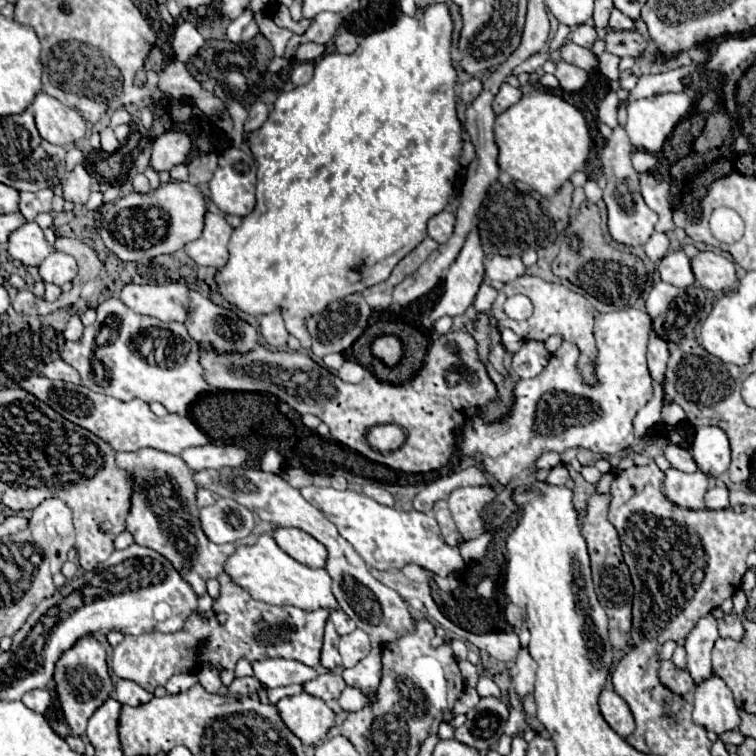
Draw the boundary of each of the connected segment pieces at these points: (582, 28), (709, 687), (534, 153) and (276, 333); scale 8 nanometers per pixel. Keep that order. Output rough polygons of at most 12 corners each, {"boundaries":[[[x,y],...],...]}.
{"boundaries":[[[578,25],[570,37],[576,45],[592,47],[596,29],[590,25]],[[718,675],[694,685],[694,723],[720,735],[740,725]],[[530,84],[494,121],[498,167],[550,197],[592,139],[574,105]],[[282,315],[260,317],[260,335],[270,347],[284,347],[288,331]]]}

